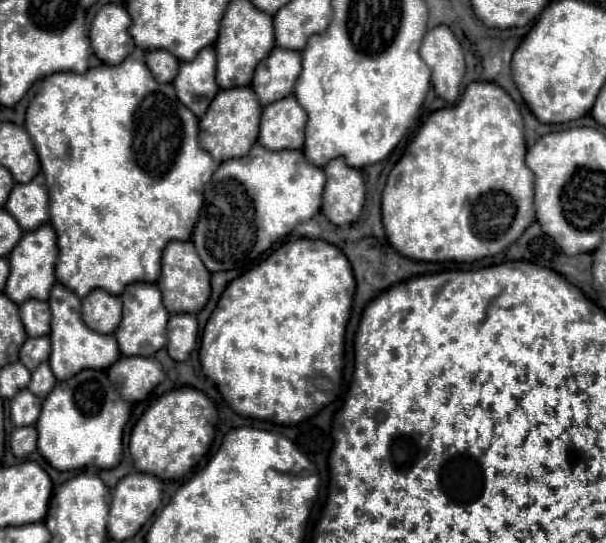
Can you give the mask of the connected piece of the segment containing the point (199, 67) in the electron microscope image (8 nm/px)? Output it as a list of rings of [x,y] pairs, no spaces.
[[[211,46],[203,48],[195,60],[181,62],[173,86],[179,100],[183,100],[183,104],[201,118],[219,92],[215,82],[215,50]]]

